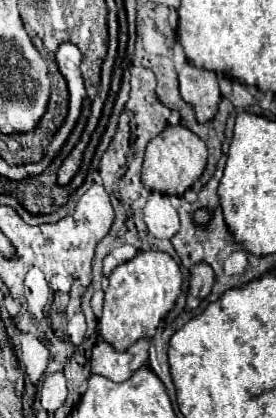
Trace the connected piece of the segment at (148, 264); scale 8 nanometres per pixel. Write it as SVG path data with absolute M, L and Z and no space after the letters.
M139 251L133 259L117 265L109 275L99 335L119 351L125 351L141 337L153 337L159 323L175 305L181 293L181 281L177 261L163 251Z

